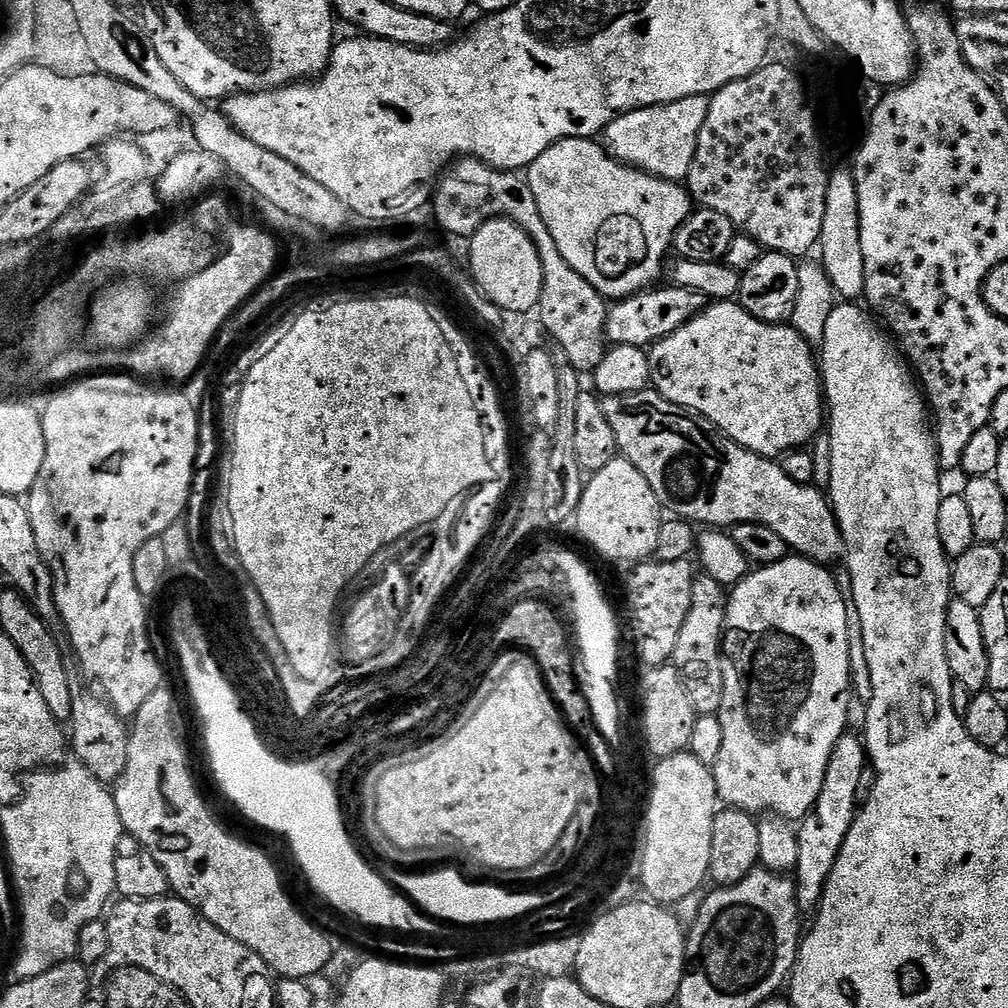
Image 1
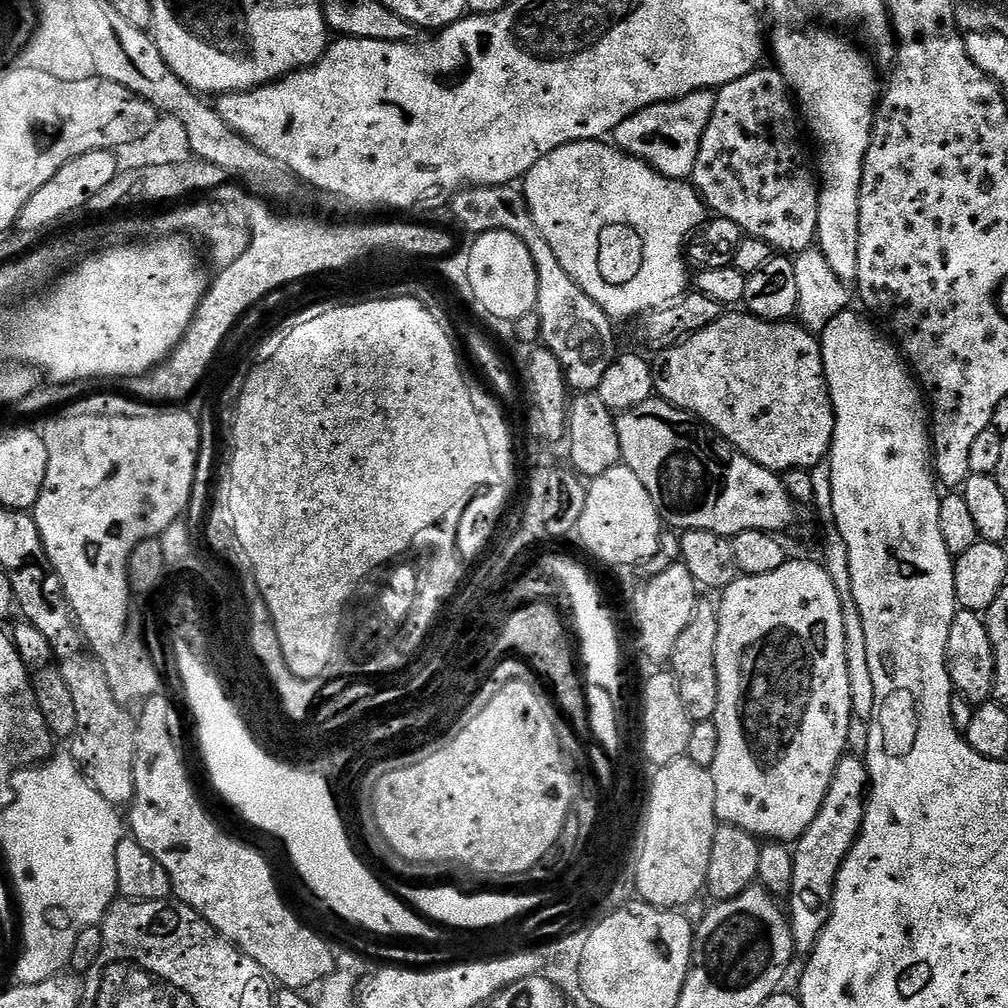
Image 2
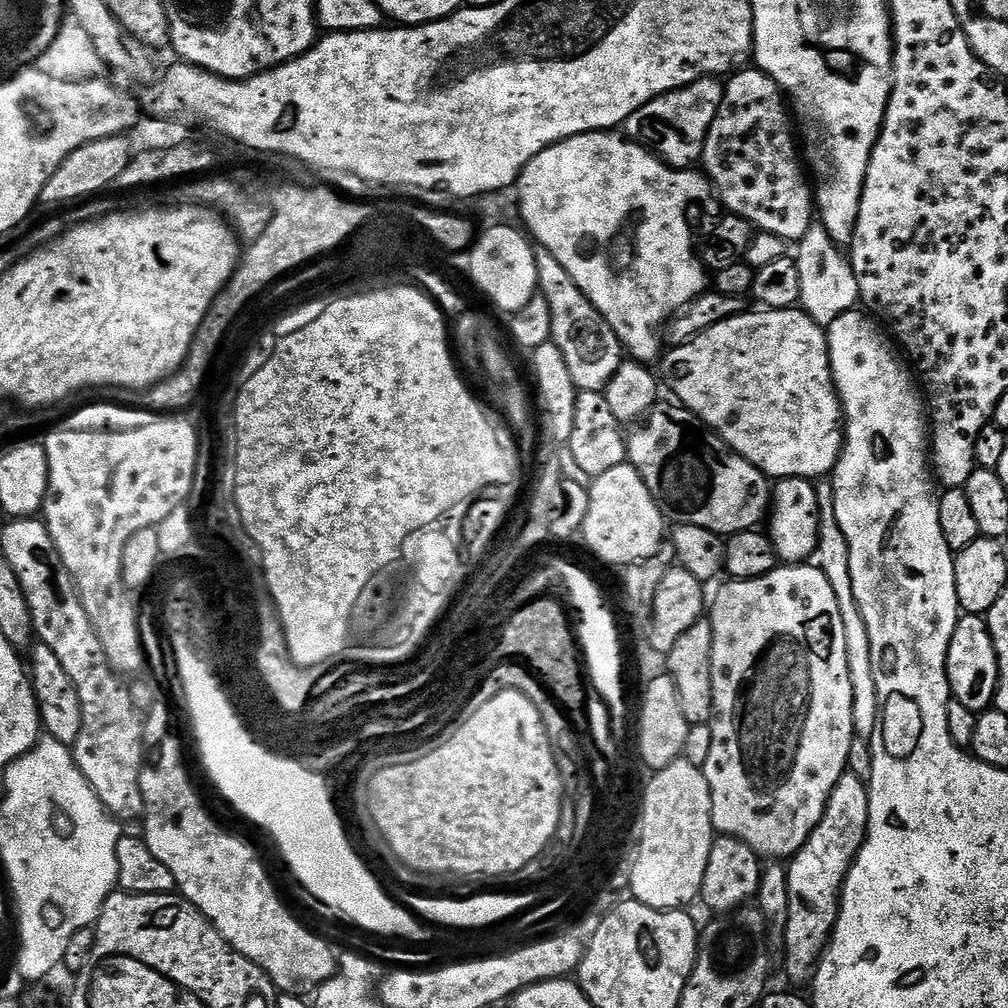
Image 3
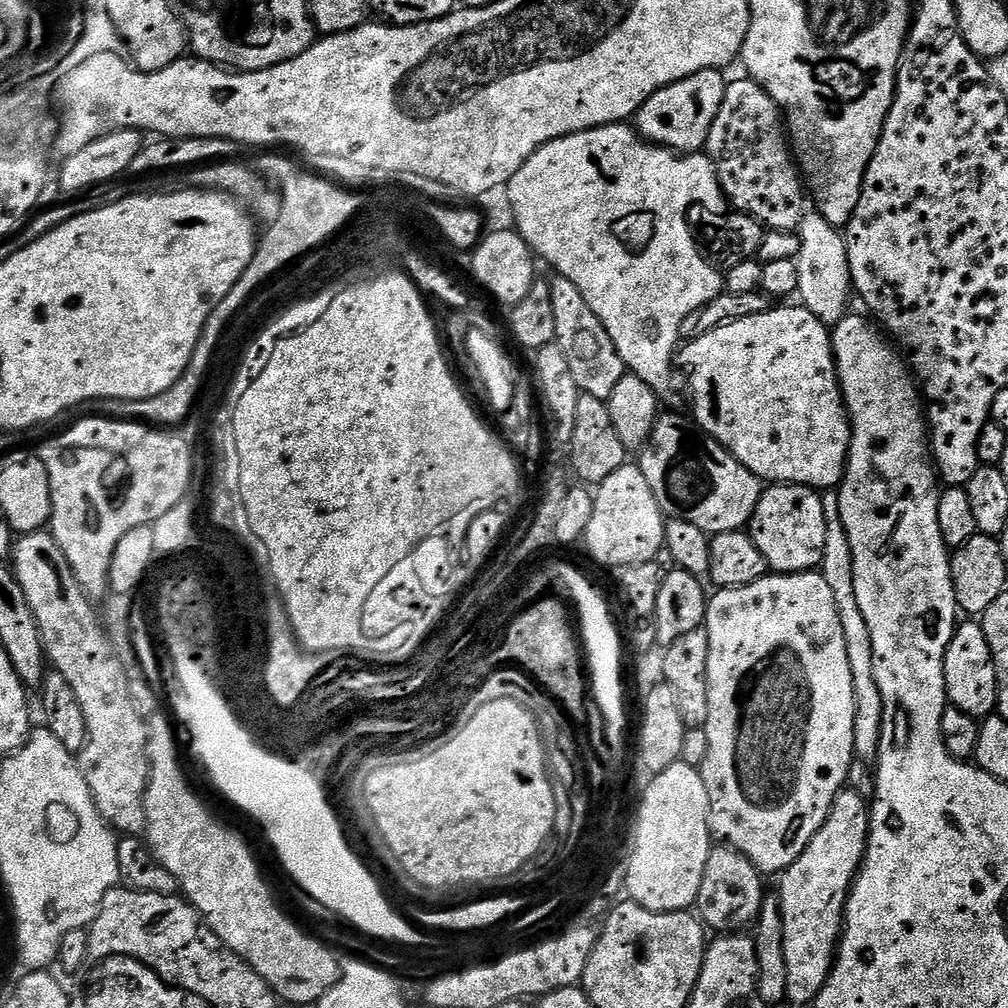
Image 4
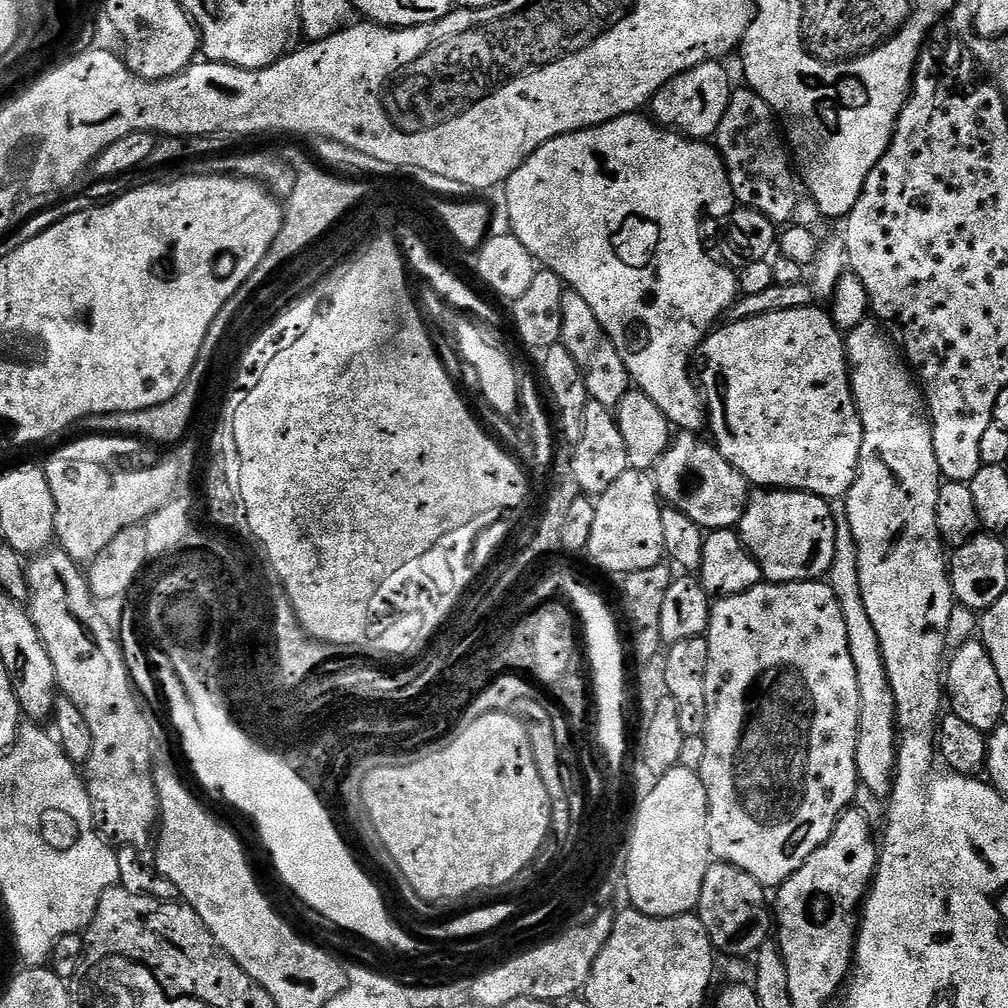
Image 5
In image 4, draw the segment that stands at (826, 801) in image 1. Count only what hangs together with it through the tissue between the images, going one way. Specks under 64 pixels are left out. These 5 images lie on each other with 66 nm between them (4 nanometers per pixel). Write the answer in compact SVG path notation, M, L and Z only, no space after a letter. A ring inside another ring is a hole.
M851 790L839 792L822 830L814 834L803 854L779 877L778 895L784 919L782 938L786 954L786 1000L789 1005L811 1005L832 972L844 927L848 893L852 891L852 881L856 879L864 852L868 849L869 815L867 799L863 800Z

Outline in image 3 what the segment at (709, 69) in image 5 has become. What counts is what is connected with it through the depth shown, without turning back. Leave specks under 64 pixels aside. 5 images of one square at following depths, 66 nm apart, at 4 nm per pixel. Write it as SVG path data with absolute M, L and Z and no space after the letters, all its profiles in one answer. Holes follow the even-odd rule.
M704 76L701 80L695 80L678 90L667 92L650 102L646 102L646 106L642 106L637 112L630 114L630 118L624 121L622 125L623 135L627 136L629 140L633 140L635 144L640 144L653 156L659 156L670 167L691 169L700 159L706 142L706 134L718 114L718 106L723 97L724 84L719 79Z

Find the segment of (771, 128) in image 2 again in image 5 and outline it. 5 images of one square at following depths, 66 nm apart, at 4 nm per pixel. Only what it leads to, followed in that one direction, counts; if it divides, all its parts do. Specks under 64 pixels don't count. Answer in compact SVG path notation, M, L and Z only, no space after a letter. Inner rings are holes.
M747 86L733 91L726 112L718 122L714 147L724 159L732 193L739 207L758 210L758 214L766 214L766 218L778 226L787 225L795 217L798 176L777 117L758 93Z

